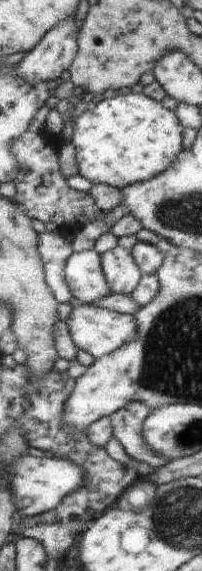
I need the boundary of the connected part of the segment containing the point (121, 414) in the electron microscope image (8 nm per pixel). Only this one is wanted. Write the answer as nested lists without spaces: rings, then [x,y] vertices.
[[[130,402],[125,408],[115,411],[109,417],[112,421],[113,437],[120,441],[128,456],[139,463],[160,468],[170,462],[170,459],[154,453],[142,437],[142,423],[150,412],[151,409],[144,403]]]

